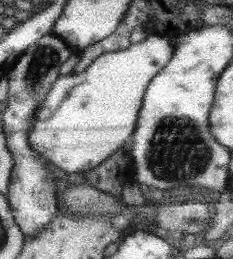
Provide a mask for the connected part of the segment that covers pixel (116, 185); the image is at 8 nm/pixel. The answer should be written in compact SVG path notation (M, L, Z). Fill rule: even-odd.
M127 139L121 151L112 153L109 159L103 161L99 167L85 171L83 173L84 183L122 201L123 185L125 183L137 185L135 183L135 169L133 169L131 153L129 153L132 147L131 141L132 139Z

